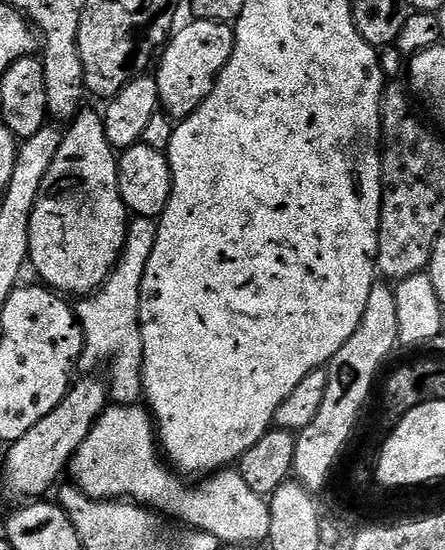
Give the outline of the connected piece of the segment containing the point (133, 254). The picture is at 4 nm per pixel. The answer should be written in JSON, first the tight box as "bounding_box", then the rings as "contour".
{"bounding_box":[75,217,156,405],"contour":[[[135,217],[128,226],[127,240],[115,270],[108,276],[107,282],[92,295],[83,297],[80,304],[75,305],[76,317],[83,330],[84,348],[79,356],[77,371],[82,374],[92,374],[101,362],[110,363],[110,378],[108,377],[109,399],[115,404],[132,405],[143,399],[144,389],[144,355],[142,354],[142,336],[140,328],[141,284],[145,277],[146,265],[150,260],[151,251],[156,241],[156,225],[153,220]]]}

